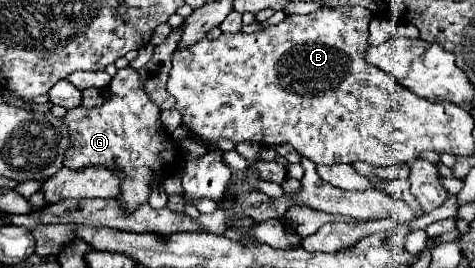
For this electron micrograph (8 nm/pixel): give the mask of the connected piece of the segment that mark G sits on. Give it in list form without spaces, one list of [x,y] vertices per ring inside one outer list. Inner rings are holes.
[[[131,66],[119,70],[109,86],[107,100],[95,108],[73,108],[65,114],[65,124],[71,128],[73,148],[65,156],[65,166],[81,170],[87,166],[105,166],[123,176],[121,194],[117,196],[123,210],[133,212],[145,204],[151,194],[151,184],[161,172],[171,172],[179,160],[179,150],[161,122],[161,110],[145,94],[139,72]],[[171,164],[171,170],[167,168]]]

